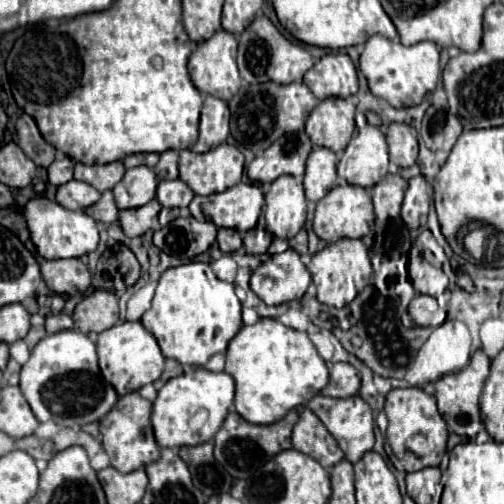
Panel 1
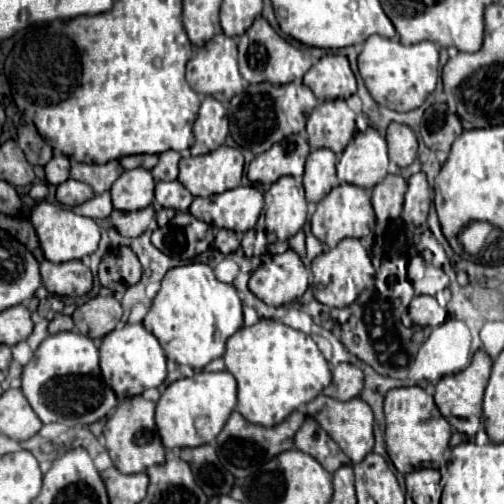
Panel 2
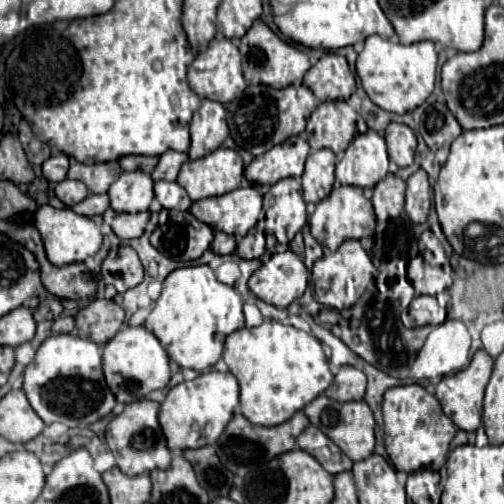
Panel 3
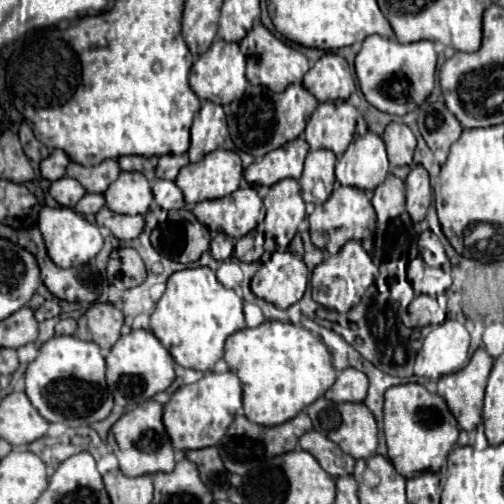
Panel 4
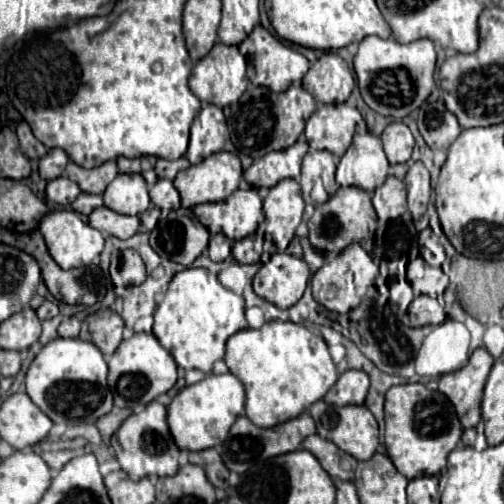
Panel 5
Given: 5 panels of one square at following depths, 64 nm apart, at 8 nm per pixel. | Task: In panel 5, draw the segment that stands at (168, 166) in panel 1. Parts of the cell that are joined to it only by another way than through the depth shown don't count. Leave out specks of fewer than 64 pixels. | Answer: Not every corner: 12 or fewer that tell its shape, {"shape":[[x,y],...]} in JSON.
{"shape":[[158,160],[158,178],[174,180],[178,172],[186,170],[190,162],[178,160]]}

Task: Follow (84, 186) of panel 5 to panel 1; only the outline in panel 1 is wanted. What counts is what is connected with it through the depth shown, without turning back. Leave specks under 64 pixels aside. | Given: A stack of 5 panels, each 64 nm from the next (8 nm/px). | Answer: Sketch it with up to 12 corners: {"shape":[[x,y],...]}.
{"shape":[[122,162],[74,166],[74,178],[98,192],[112,190],[124,176]]}

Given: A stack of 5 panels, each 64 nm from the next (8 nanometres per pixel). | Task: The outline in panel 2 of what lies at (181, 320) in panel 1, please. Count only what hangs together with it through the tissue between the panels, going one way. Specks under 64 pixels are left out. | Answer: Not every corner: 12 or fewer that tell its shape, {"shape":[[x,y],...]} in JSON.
{"shape":[[172,268],[144,328],[202,370],[244,324],[232,284]]}

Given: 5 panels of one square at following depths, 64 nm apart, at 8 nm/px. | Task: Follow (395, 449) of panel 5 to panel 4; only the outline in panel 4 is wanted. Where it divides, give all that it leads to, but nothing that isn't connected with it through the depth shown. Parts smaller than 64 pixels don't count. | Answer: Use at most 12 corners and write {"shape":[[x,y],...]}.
{"shape":[[420,384],[384,398],[388,458],[440,472],[458,440],[444,398]]}

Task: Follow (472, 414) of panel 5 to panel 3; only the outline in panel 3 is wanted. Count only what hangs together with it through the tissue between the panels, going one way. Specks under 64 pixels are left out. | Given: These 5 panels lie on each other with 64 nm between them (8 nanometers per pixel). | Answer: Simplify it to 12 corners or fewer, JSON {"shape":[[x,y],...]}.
{"shape":[[478,350],[468,368],[444,376],[436,398],[466,432],[482,424],[494,360]]}

